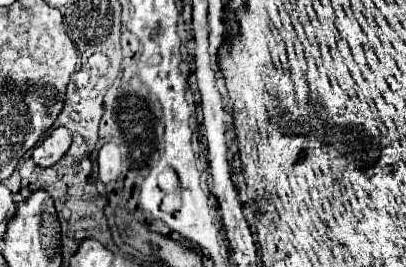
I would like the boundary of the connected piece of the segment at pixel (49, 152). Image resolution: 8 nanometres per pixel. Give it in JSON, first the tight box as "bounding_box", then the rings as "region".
{"bounding_box":[31,126,73,168],"region":[[[63,126],[55,128],[41,144],[37,144],[33,148],[33,156],[31,158],[35,160],[37,166],[43,166],[43,168],[53,166],[69,150],[71,140],[73,140],[73,136],[71,136],[71,132],[67,128],[63,128]]]}

